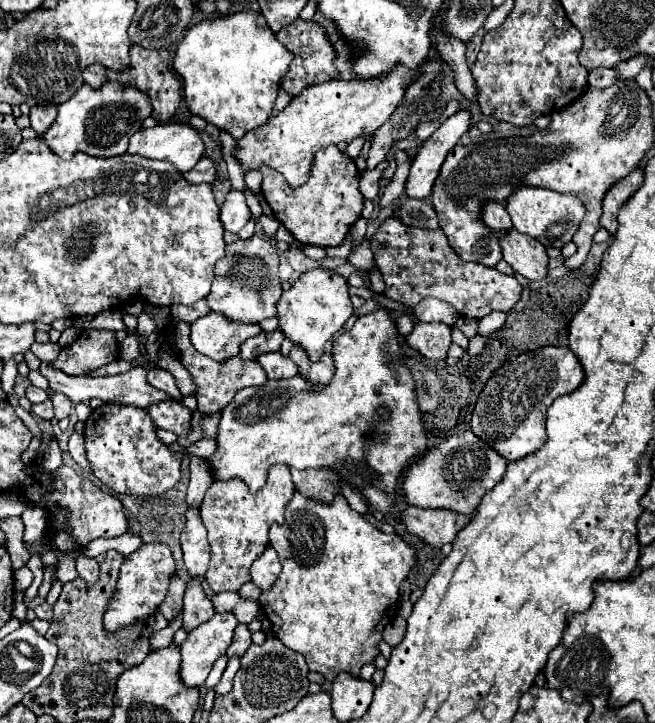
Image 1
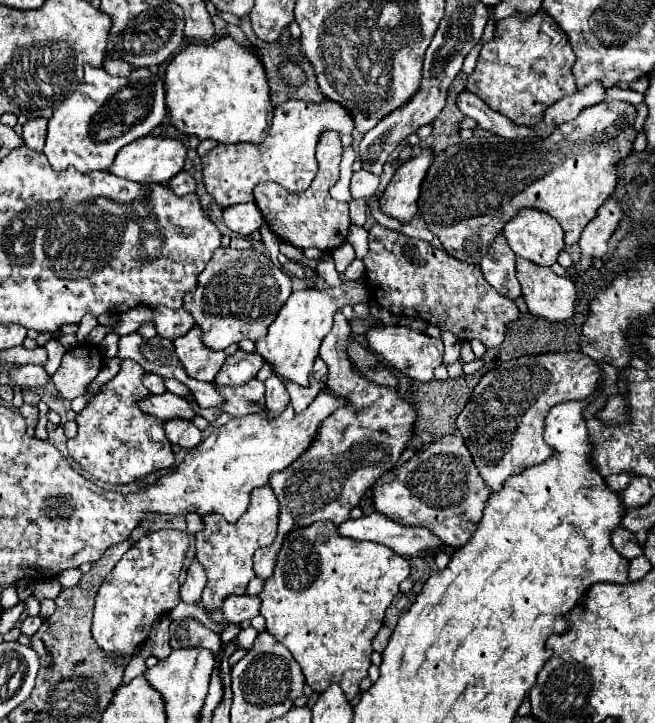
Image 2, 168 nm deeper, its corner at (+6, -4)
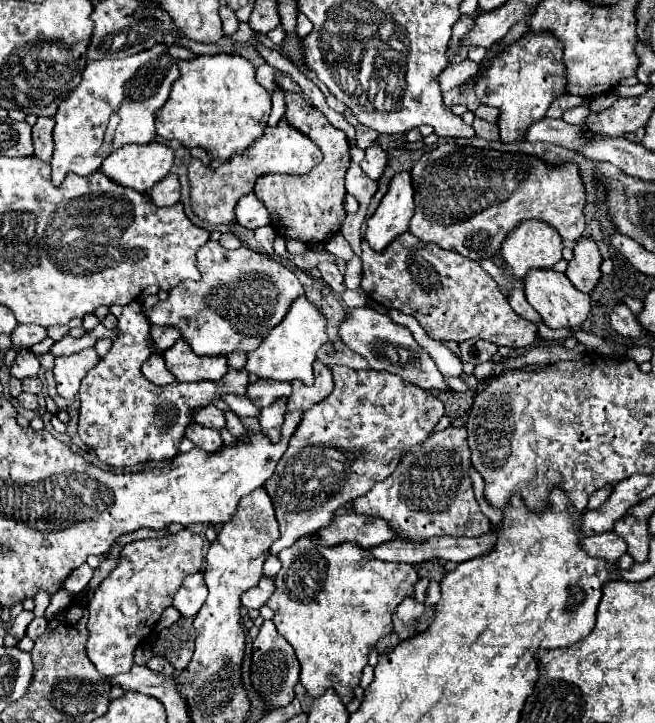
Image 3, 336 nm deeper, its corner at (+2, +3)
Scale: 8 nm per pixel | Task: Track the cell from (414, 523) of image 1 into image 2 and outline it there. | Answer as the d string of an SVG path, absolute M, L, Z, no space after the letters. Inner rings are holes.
M380 512L346 520L338 526L342 536L354 540L372 540L392 548L400 556L428 556L438 552L444 544L428 528L406 528L394 520L380 516Z

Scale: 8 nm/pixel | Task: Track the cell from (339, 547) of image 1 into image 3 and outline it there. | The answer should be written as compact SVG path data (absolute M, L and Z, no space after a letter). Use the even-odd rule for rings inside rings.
M302 537L292 547L278 553L282 569L276 575L276 591L268 599L268 607L274 611L274 625L278 633L294 647L300 661L300 683L306 687L310 697L320 697L326 689L334 689L342 703L354 699L354 689L360 683L364 665L368 665L368 655L374 645L390 635L392 615L406 597L414 597L414 585L418 583L418 573L410 563L386 563L370 557L370 551L358 545L336 545L322 547L312 541L312 537Z

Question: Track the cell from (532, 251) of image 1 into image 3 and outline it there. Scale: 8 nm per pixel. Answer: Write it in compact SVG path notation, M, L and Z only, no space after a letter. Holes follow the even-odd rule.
M532 269L524 279L524 293L526 301L542 315L550 329L576 329L590 313L590 295L574 289L568 277L554 269Z

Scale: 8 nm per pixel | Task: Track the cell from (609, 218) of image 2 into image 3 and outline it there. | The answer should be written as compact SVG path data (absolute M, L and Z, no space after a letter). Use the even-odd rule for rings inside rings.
M580 239L574 247L574 259L568 263L566 277L582 293L590 293L600 279L600 251L592 239Z

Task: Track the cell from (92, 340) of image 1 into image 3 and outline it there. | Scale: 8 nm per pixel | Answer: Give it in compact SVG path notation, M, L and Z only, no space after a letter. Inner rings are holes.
M94 347L68 355L68 357L56 357L54 379L56 379L58 395L64 399L74 399L80 389L80 381L98 361L100 361L100 357L94 351Z

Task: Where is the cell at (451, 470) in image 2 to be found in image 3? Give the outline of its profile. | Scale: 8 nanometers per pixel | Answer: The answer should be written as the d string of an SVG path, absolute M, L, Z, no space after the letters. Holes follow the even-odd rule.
M450 425L410 449L396 471L366 495L356 497L352 507L358 515L384 519L398 539L408 543L424 543L432 537L480 537L492 529L492 523L484 517L474 497L470 465L466 429Z

